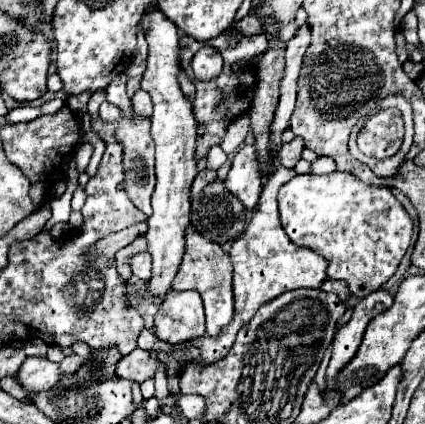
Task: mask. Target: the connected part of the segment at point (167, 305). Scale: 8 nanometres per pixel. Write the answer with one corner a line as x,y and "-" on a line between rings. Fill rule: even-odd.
170,290
156,312
154,326
156,336
170,344
182,344
202,338
206,330
200,294
196,290
188,292

